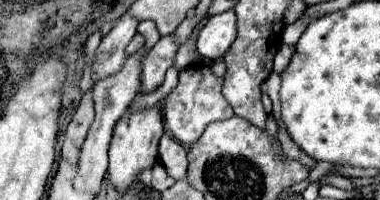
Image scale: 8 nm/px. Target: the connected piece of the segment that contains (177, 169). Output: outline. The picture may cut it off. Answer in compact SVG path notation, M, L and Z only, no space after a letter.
M167 133L159 141L159 159L173 179L183 179L187 171L187 151Z

